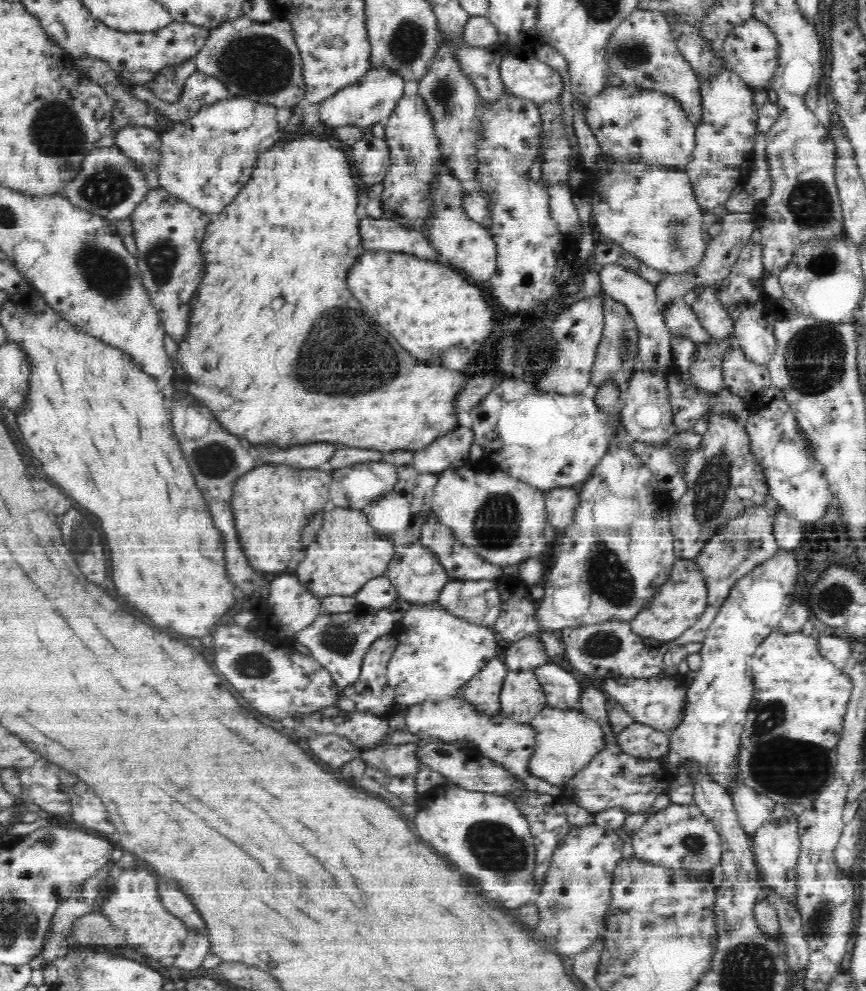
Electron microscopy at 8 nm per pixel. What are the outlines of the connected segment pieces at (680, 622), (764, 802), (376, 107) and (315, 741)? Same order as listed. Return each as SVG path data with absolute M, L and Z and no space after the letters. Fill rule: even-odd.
M678 560L675 566L674 576L663 586L662 593L655 598L654 605L647 613L642 613L636 620L631 622L631 627L644 637L657 638L661 641L672 643L684 631L691 629L702 617L707 606L707 588L704 577L696 563L687 560Z
M740 784L739 792L732 798L740 826L753 846L755 834L769 823L777 804L766 796L758 795L754 789L744 784Z
M380 66L363 77L356 85L347 86L319 106L319 118L328 126L373 126L385 123L404 98L404 80L392 67Z
M312 737L308 740L312 754L330 764L332 768L342 768L352 760L360 759L363 752L356 746L349 745L344 738L338 737Z

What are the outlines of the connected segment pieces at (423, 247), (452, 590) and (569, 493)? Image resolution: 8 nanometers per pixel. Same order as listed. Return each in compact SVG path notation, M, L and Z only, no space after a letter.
M366 217L360 224L360 232L366 252L397 252L428 262L446 262L426 235L405 229L396 222Z
M449 580L439 594L439 604L469 623L492 627L501 612L498 583L492 580Z
M558 487L543 491L547 522L554 526L553 546L560 546L566 538L567 530L575 523L577 510L581 503L581 492L573 487Z

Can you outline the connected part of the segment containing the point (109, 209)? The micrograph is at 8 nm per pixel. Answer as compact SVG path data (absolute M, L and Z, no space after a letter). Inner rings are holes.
M114 145L88 150L73 174L60 182L60 194L74 206L112 222L130 219L149 192L146 175L134 169L132 160L125 157Z

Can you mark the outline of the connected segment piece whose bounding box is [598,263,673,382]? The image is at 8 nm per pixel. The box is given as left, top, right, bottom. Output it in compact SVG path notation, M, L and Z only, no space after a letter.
M617 263L604 264L600 266L598 272L603 294L606 295L606 298L622 303L627 308L638 332L640 332L637 344L639 348L639 370L650 373L650 375L660 375L667 382L670 373L673 372L672 349L670 348L672 335L665 326L661 307L657 301L656 286Z

